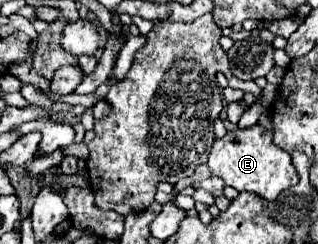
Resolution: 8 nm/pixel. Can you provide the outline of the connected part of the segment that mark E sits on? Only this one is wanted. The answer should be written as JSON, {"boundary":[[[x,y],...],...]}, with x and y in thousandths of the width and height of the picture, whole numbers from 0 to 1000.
{"boundary":[[[796,508],[783,525],[745,525],[714,541],[701,566],[682,566],[657,623],[651,680],[664,689],[670,721],[701,730],[714,762],[733,762],[752,787],[758,779],[802,787],[833,820],[865,820],[896,770],[934,754],[940,738],[909,631],[871,607],[858,590],[852,533],[814,508]]]}

